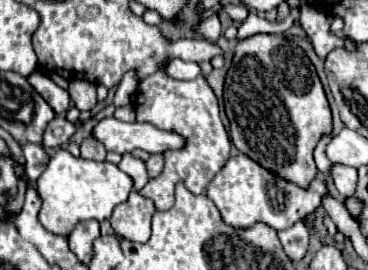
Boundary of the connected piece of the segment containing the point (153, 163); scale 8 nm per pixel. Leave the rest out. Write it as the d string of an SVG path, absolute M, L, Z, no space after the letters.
M161 154L149 156L149 160L145 162L145 166L147 167L150 179L156 178L160 170L163 169L163 156Z

